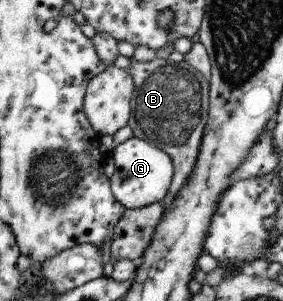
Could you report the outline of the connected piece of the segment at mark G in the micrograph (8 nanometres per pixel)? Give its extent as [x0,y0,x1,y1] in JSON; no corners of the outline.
[108,136,172,210]

